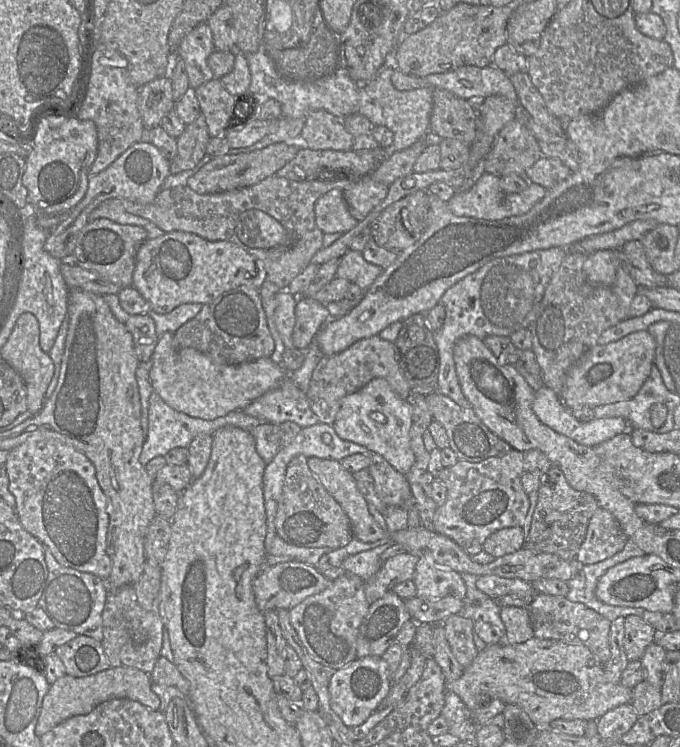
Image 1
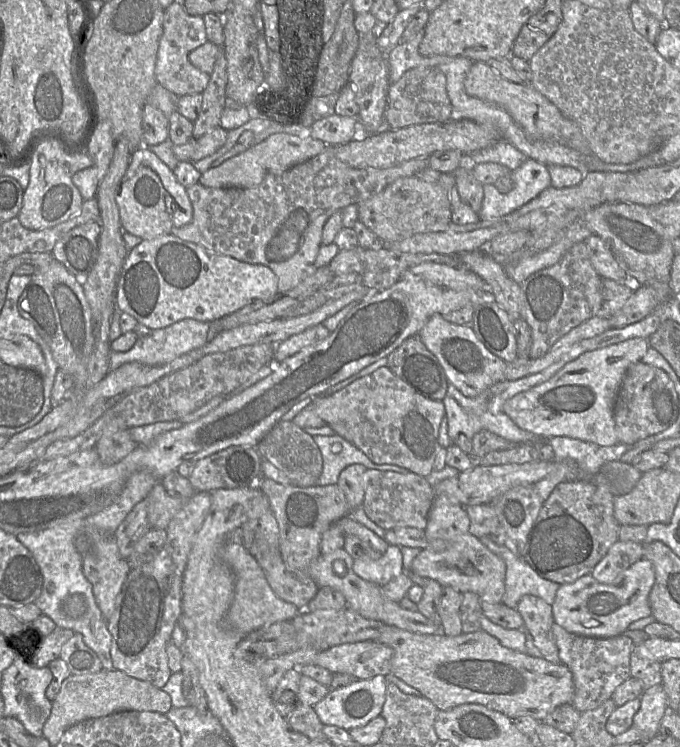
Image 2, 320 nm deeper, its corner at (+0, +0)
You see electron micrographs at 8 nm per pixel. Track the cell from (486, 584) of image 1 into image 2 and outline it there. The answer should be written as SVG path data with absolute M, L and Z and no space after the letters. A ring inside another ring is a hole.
M524 595L516 610L521 615L524 628L531 636L534 645L540 650L542 657L554 664L561 663L552 634L554 620L551 605L539 597Z

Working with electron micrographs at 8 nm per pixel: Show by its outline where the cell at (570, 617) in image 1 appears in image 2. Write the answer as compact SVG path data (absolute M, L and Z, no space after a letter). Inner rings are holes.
M555 622L552 625L552 634L561 663L572 673L575 691L571 704L580 713L599 707L611 698L620 684L631 677L630 657L636 644L628 636L623 634L610 638L581 636L566 631Z

